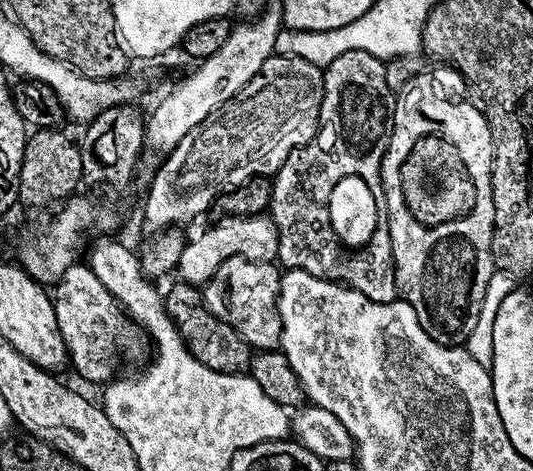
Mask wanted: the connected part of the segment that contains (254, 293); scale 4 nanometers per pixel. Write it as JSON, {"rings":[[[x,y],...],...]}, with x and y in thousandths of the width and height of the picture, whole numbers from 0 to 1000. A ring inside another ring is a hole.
{"rings":[[[437,546],[413,558],[398,592],[386,599],[377,616],[379,643],[390,662],[443,701],[467,728],[471,743],[522,741],[529,720],[529,688],[522,667],[522,620],[527,599],[520,561]]]}

